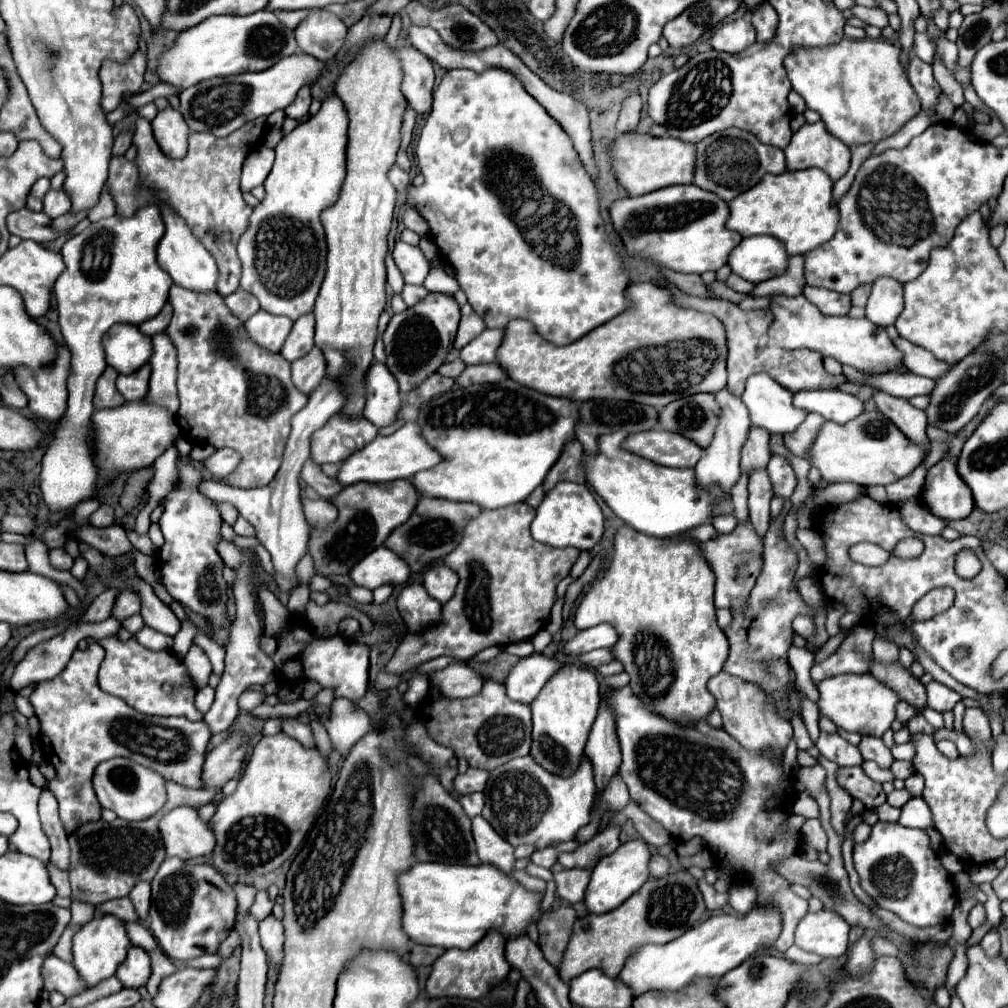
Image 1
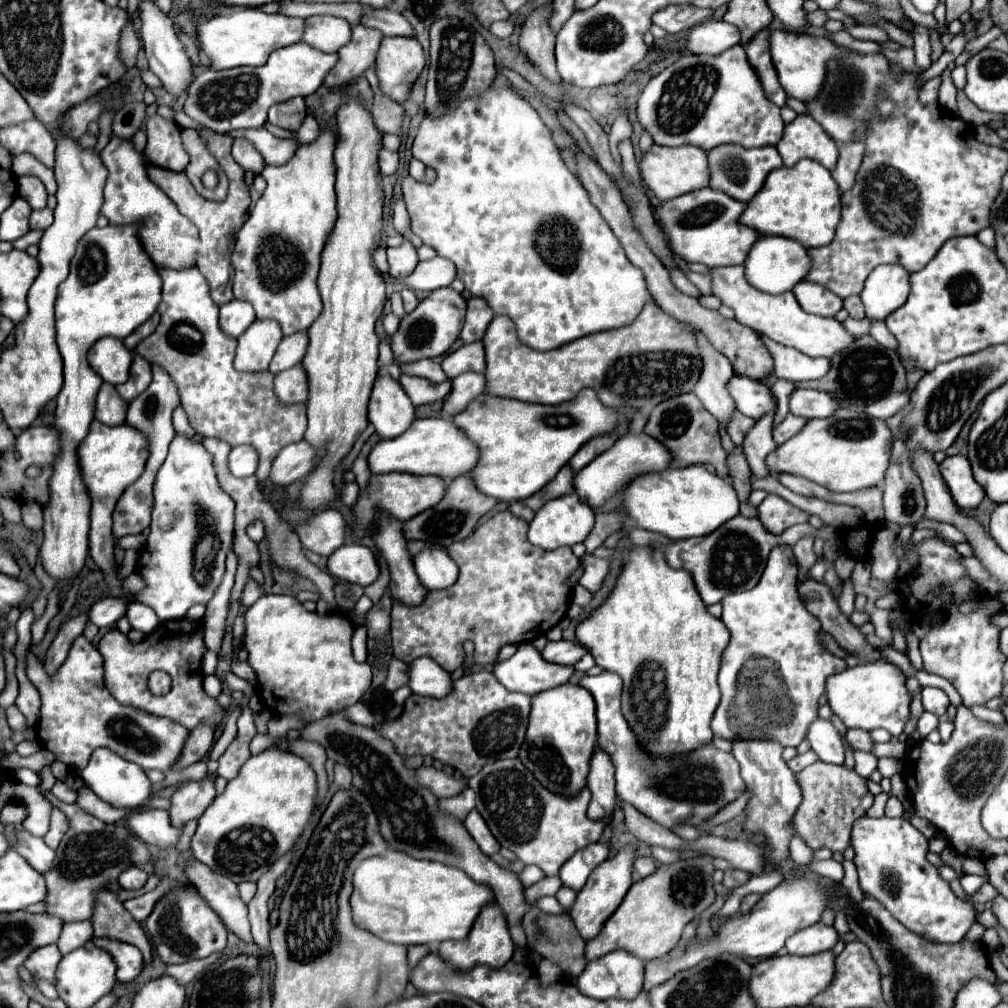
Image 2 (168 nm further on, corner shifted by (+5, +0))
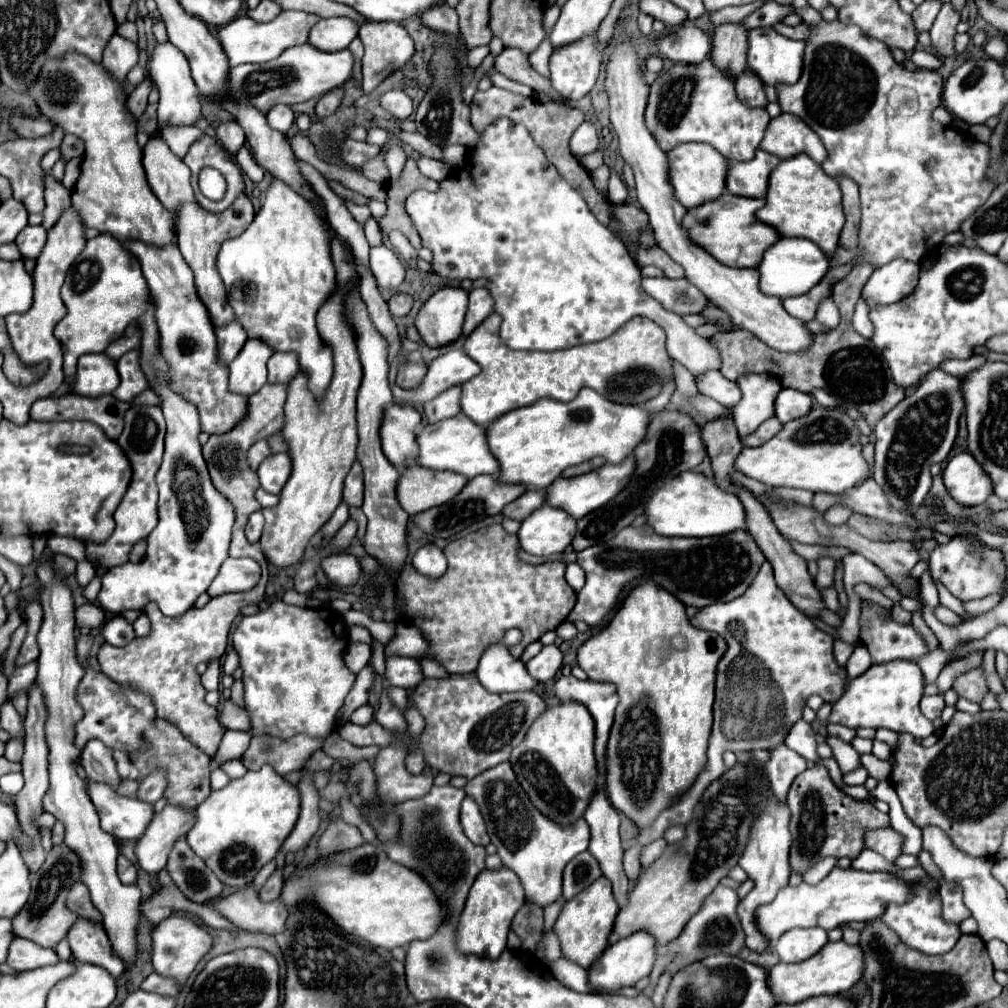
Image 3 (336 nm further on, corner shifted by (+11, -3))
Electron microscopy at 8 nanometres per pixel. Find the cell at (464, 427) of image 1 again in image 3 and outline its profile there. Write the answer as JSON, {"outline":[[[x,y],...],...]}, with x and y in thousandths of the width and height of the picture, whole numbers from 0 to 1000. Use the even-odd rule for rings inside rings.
{"outline":[[[580,384],[576,390],[564,398],[533,398],[533,402],[525,402],[521,406],[509,406],[481,424],[483,441],[491,455],[495,457],[495,467],[491,475],[499,481],[521,481],[529,485],[543,485],[561,463],[572,461],[586,453],[600,453],[604,459],[616,459],[622,451],[628,449],[632,438],[640,432],[640,422],[644,420],[646,412],[636,402],[612,402],[600,398],[600,394],[592,392],[588,386]]]}

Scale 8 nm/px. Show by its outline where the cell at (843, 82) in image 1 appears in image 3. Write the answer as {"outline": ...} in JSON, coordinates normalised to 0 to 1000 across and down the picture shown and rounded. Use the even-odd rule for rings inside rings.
{"outline":[[[751,27],[743,31],[741,64],[761,84],[791,82],[797,68],[799,41],[787,41],[773,35],[767,27]]]}

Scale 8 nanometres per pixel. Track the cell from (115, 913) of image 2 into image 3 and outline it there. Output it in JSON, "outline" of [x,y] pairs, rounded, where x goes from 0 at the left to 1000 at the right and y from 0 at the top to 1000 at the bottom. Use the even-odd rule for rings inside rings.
{"outline":[[[76,876],[72,878],[72,882],[68,884],[68,894],[66,894],[68,902],[72,902],[78,910],[84,910],[88,914],[94,914],[94,916],[102,916],[102,908],[100,904],[92,898],[90,894],[90,888],[88,888],[88,882],[84,876]]]}

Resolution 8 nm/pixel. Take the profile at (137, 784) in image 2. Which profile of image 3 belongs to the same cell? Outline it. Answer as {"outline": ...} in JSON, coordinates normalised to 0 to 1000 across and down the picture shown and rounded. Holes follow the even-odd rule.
{"outline":[[[88,735],[80,745],[80,759],[86,765],[86,771],[94,777],[104,777],[110,783],[116,783],[120,771],[116,767],[116,759],[108,741],[100,739],[100,735]]]}

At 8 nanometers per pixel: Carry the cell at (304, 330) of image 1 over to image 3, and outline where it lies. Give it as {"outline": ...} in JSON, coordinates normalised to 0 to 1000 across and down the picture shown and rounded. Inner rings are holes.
{"outline":[[[271,350],[271,354],[265,358],[265,368],[265,380],[287,380],[297,368],[295,350]]]}

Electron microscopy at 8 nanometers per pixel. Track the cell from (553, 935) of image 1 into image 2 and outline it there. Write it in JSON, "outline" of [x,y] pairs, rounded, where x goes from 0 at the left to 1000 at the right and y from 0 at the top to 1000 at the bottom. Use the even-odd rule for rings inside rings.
{"outline":[[[529,899],[519,909],[519,923],[523,927],[523,940],[537,946],[539,950],[547,950],[549,954],[553,954],[561,966],[574,968],[580,962],[580,958],[582,958],[580,933],[574,929],[570,917],[566,915],[566,911],[563,907],[547,909],[547,907],[535,903],[533,899]]]}

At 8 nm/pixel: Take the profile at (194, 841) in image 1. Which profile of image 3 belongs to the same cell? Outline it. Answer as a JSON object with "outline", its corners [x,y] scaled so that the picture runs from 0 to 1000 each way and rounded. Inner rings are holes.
{"outline":[[[88,775],[88,791],[100,813],[100,822],[116,832],[140,832],[154,809],[150,797],[116,789],[108,779]]]}

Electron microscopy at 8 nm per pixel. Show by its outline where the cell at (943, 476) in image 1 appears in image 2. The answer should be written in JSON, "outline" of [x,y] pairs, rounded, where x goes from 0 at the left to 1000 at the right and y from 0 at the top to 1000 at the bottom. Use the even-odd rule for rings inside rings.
{"outline":[[[957,450],[938,454],[932,460],[932,466],[943,486],[945,496],[953,506],[965,506],[975,498],[975,484],[971,482],[971,478],[967,478],[963,470],[963,460],[959,458]]]}

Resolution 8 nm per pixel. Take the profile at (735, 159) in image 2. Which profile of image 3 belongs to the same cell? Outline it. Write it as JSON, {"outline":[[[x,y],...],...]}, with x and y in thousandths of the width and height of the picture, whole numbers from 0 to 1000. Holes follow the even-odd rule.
{"outline":[[[751,148],[745,160],[723,160],[719,178],[721,189],[735,195],[757,197],[761,191],[763,172],[773,164],[773,160],[775,158],[759,152],[757,148]]]}

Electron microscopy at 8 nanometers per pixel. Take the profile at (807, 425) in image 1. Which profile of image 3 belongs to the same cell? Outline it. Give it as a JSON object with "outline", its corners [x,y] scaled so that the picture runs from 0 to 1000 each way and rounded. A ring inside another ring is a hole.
{"outline":[[[763,414],[749,430],[745,430],[745,432],[737,438],[737,441],[741,441],[741,443],[753,443],[753,441],[761,439],[765,434],[769,434],[769,432],[775,428],[775,424],[777,424],[777,420],[775,420],[771,414]]]}

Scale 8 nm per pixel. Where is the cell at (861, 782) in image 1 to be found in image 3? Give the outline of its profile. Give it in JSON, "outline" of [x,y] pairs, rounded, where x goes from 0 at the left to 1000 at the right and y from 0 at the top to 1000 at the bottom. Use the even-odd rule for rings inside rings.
{"outline":[[[818,759],[799,763],[785,777],[781,797],[785,803],[785,860],[797,866],[809,852],[814,850],[842,850],[848,852],[856,842],[856,826],[882,818],[882,809],[874,807],[862,795],[852,795],[838,789],[822,771]]]}

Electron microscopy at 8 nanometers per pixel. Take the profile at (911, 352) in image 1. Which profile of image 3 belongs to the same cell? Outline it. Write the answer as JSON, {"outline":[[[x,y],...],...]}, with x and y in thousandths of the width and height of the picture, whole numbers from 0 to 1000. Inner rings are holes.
{"outline":[[[852,297],[850,305],[848,305],[848,313],[846,313],[846,324],[852,332],[856,332],[858,336],[866,334],[866,320],[862,316],[862,303],[858,303],[858,299]]]}

